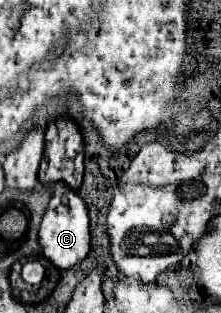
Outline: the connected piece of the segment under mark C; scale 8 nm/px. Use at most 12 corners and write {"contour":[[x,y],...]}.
{"contour":[[55,183],[43,215],[43,257],[63,271],[91,251],[87,207]]}

